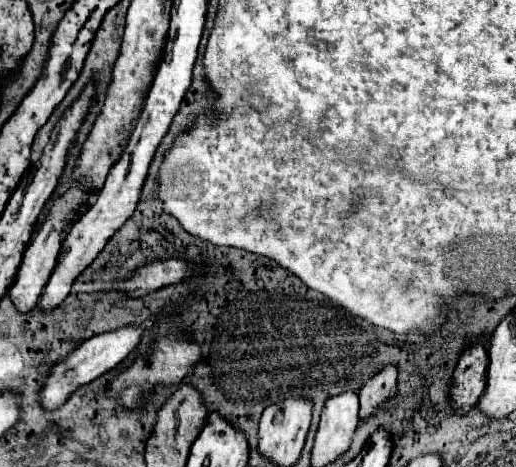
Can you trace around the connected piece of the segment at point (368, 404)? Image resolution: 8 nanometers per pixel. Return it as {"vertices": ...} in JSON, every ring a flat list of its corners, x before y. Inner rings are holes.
{"vertices":[[385,364,373,376,369,376,359,388,359,402,361,402,361,418,367,418,383,400,395,396,397,386,397,366]]}

